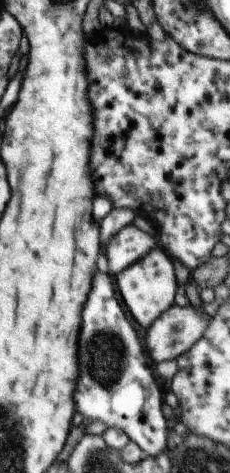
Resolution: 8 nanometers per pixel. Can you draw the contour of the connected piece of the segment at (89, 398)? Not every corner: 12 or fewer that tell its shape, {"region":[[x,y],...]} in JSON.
{"region":[[108,274],[82,312],[76,410],[166,448],[164,400]]}

